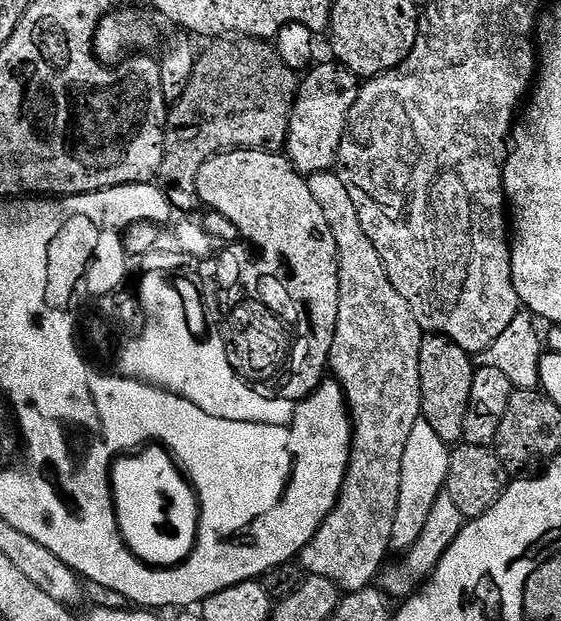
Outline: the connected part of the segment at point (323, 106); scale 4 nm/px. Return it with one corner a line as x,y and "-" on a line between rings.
336,61
328,62
318,62
300,80
299,94
293,100
293,112
289,115
289,132
283,151
293,168
306,177
334,170
339,145
345,136
349,109
359,90
358,76

